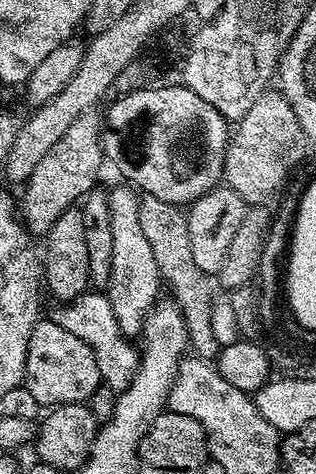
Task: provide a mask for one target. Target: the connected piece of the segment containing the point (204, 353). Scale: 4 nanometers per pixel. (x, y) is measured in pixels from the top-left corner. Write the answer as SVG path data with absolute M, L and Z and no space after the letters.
M144 194L140 199L139 224L142 225L143 236L151 244L162 281L168 290L170 288L170 295L181 310L184 323L187 324L190 347L198 357L205 361L214 361L220 353L220 346L215 340L211 325L215 296L211 294L210 277L202 272L192 255L190 232L187 227L188 215L182 207L168 204L157 196Z

